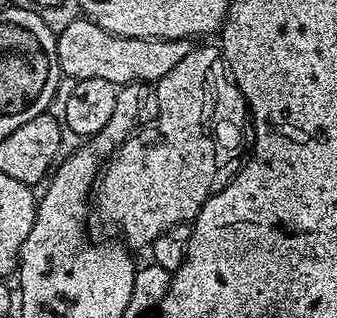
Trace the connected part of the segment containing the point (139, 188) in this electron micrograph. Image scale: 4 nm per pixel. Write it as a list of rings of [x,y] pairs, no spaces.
[[[192,46],[191,51],[165,73],[159,82],[154,84],[159,102],[159,117],[157,126],[159,126],[159,135],[163,138],[163,144],[159,151],[151,155],[148,163],[115,163],[111,161],[102,168],[101,178],[97,183],[97,190],[93,195],[94,206],[99,206],[99,211],[111,223],[119,226],[122,242],[128,248],[135,247],[150,248],[161,233],[173,229],[182,223],[190,224],[195,215],[205,205],[205,201],[216,190],[217,172],[215,169],[216,160],[211,152],[211,143],[207,143],[207,131],[205,125],[205,108],[209,106],[209,81],[211,75],[216,75],[224,70],[225,64],[218,46],[199,47]]]

